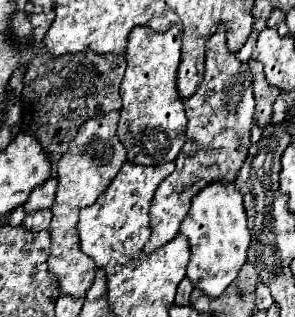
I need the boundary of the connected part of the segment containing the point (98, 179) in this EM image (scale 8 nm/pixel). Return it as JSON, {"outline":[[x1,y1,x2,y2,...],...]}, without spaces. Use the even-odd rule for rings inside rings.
{"outline":[[108,112,102,116,96,116,88,120,74,140,70,142,70,148,66,154,60,158,56,166,56,178,58,178,58,188,56,188,56,198,52,204,52,224,50,224,50,254,48,254,48,270,58,278,60,294,64,296,74,296,74,298,84,298,96,272,94,260,90,260,82,250,80,250,80,240,76,232,78,224,78,214,82,208,92,206,100,194,106,192,114,176,120,172,120,168,126,164,126,148,116,136,116,126,118,126,118,112]]}

